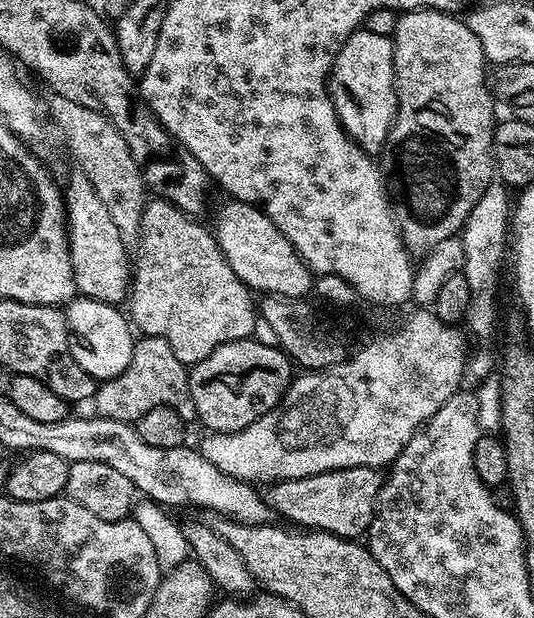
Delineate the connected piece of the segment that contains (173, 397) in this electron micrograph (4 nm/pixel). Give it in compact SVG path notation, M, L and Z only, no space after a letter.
M142 336L134 341L132 362L116 378L103 380L92 397L93 411L104 418L116 418L125 424L136 422L156 406L168 406L181 414L183 420L195 419L190 397L190 377L187 365L172 354L172 346L159 336Z

